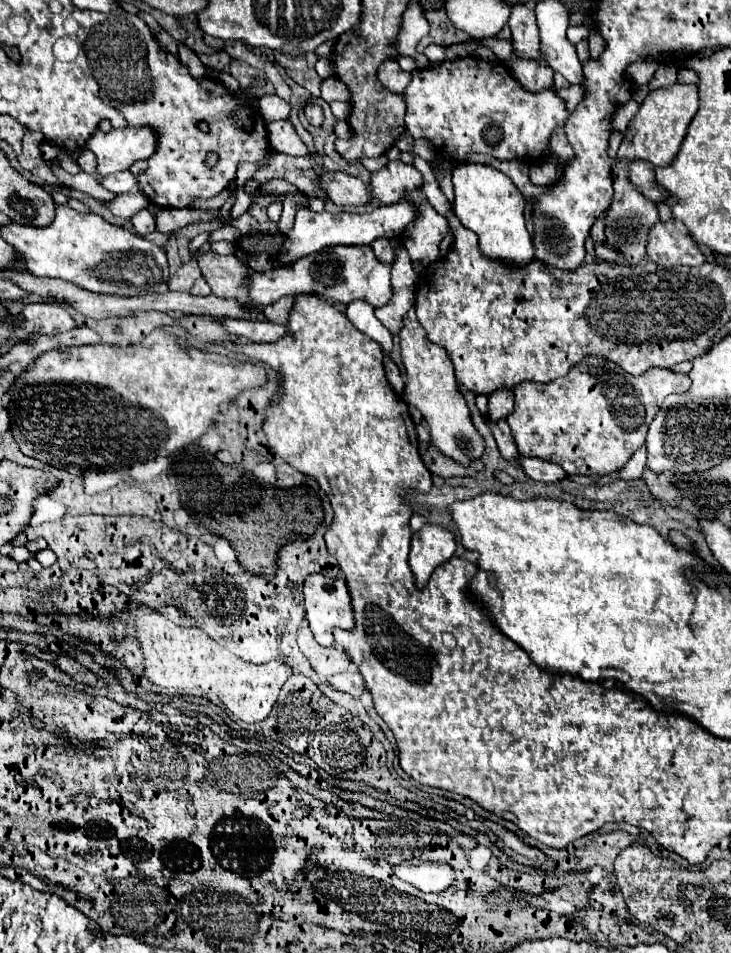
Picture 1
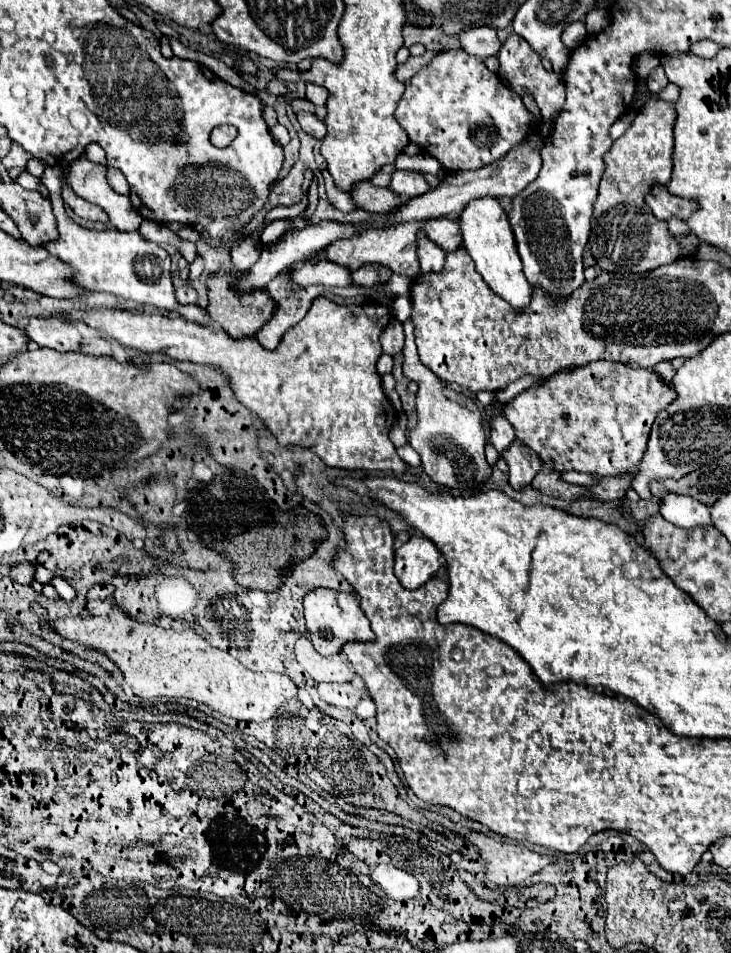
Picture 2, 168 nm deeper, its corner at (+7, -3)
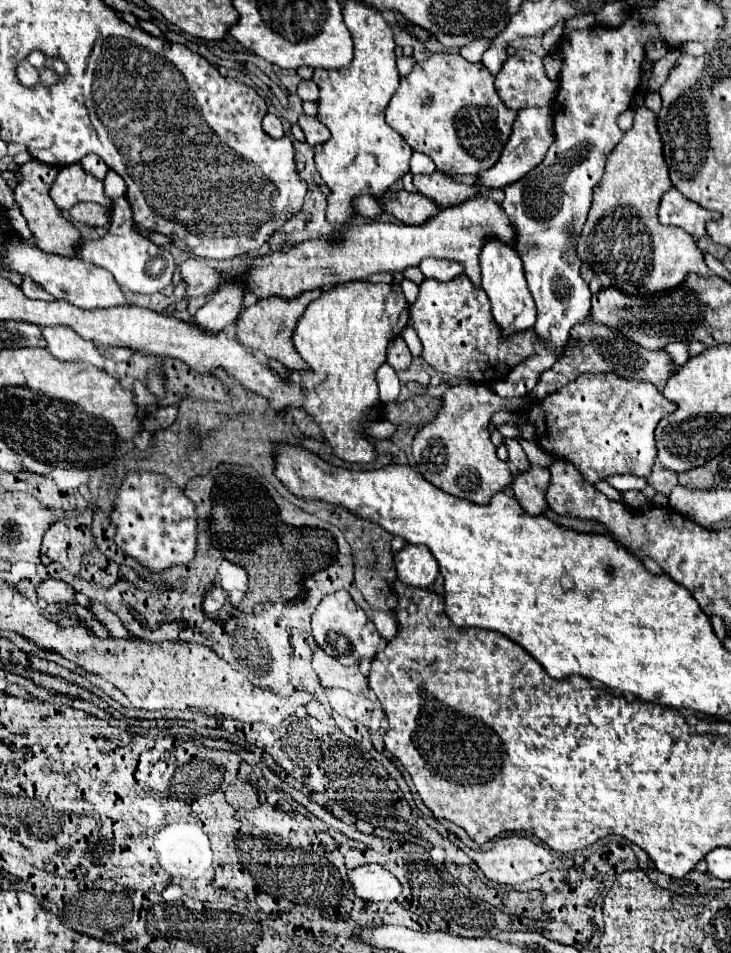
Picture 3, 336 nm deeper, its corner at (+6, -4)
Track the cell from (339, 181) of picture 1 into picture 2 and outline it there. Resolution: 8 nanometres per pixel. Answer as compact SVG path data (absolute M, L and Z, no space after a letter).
M361 181L359 185L353 185L351 195L357 203L357 207L373 213L373 215L387 215L393 213L403 199L385 187L375 187L371 181Z

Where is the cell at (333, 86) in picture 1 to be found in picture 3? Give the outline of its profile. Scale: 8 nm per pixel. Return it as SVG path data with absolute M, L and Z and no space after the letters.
M302 80L298 84L298 96L302 100L310 100L310 102L318 102L318 86L314 84L314 80Z

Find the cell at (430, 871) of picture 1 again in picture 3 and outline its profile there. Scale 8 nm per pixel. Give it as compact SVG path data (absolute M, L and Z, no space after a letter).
M378 864L360 866L348 872L356 894L372 902L394 902L402 894L400 880Z

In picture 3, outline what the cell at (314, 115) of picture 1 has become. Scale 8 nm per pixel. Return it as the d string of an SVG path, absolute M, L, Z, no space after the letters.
M306 114L300 116L298 126L304 130L306 142L308 142L310 146L316 146L316 144L326 142L326 140L330 138L330 130L328 130L318 118L314 118L314 116L306 116Z

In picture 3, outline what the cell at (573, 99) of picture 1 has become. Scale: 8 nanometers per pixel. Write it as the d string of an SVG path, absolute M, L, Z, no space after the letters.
M518 50L502 64L502 70L496 76L496 92L500 100L514 110L522 110L528 106L552 106L554 98L558 96L558 80L548 78L542 58L538 58L534 52Z

